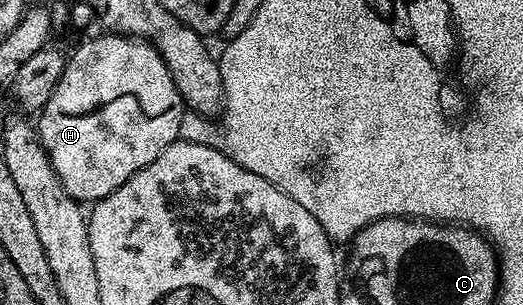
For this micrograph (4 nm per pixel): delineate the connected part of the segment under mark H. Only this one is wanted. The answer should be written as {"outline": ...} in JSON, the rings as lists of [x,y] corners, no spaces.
{"outline":[[[116,34],[85,38],[81,42],[82,44],[74,50],[73,56],[71,52],[71,55],[66,59],[63,74],[59,78],[51,98],[36,117],[35,127],[37,137],[41,139],[43,150],[49,156],[49,162],[61,183],[65,185],[69,197],[78,202],[86,202],[85,200],[96,202],[102,200],[107,194],[111,194],[119,186],[123,186],[123,182],[127,182],[127,178],[131,178],[131,174],[143,170],[143,166],[151,166],[151,162],[155,162],[155,158],[159,158],[159,154],[163,154],[163,150],[167,150],[167,146],[171,146],[179,139],[179,126],[187,114],[187,109],[185,100],[179,94],[163,58],[152,44],[135,36],[118,36]]]}

